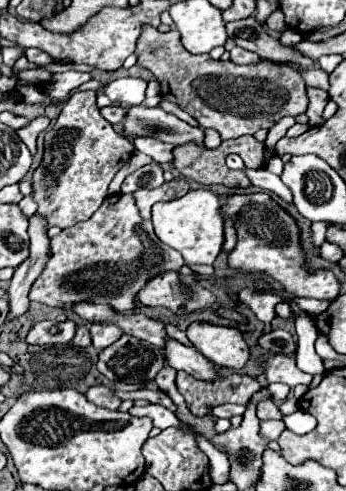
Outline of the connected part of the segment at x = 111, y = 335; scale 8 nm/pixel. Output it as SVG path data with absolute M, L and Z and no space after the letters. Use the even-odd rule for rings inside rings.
M101 323L91 325L91 339L97 349L105 349L107 345L115 343L121 335L123 335L123 331L117 325L111 325L111 323L109 325L101 325Z

